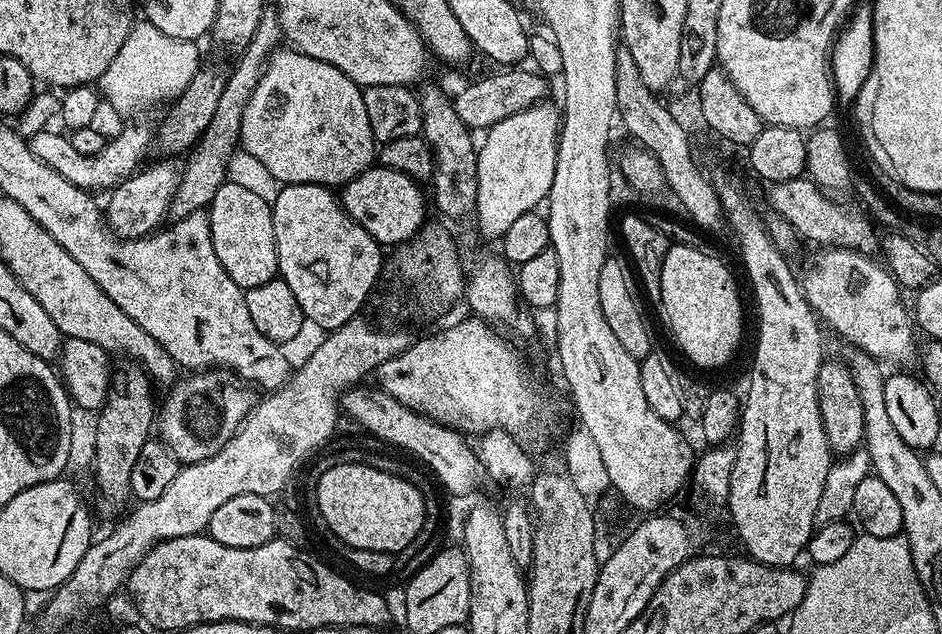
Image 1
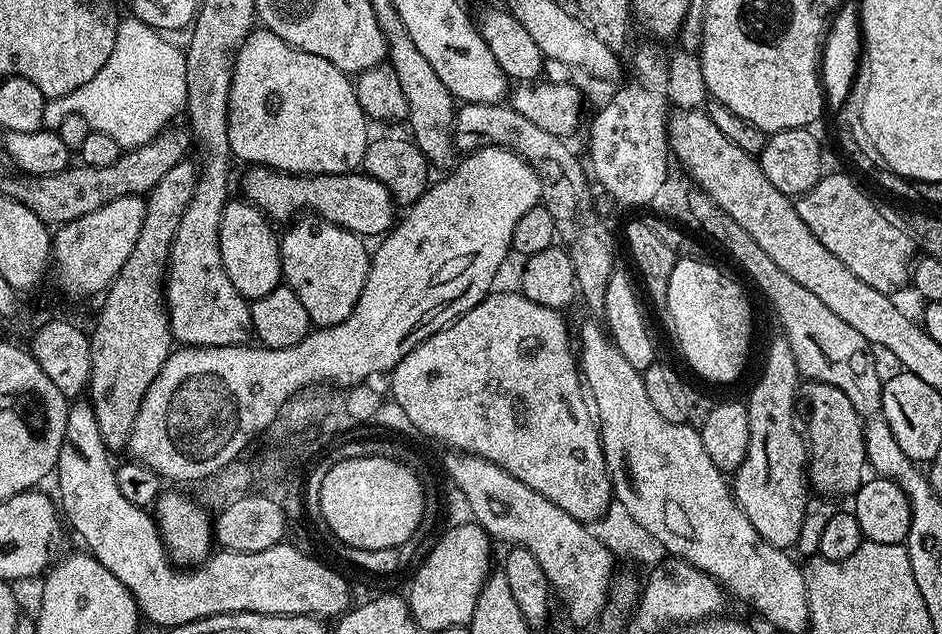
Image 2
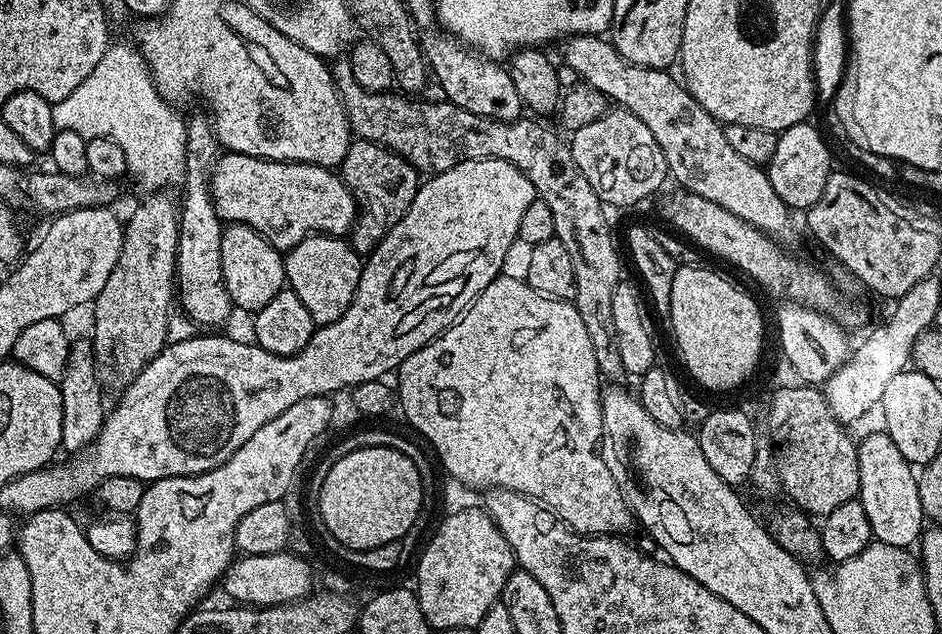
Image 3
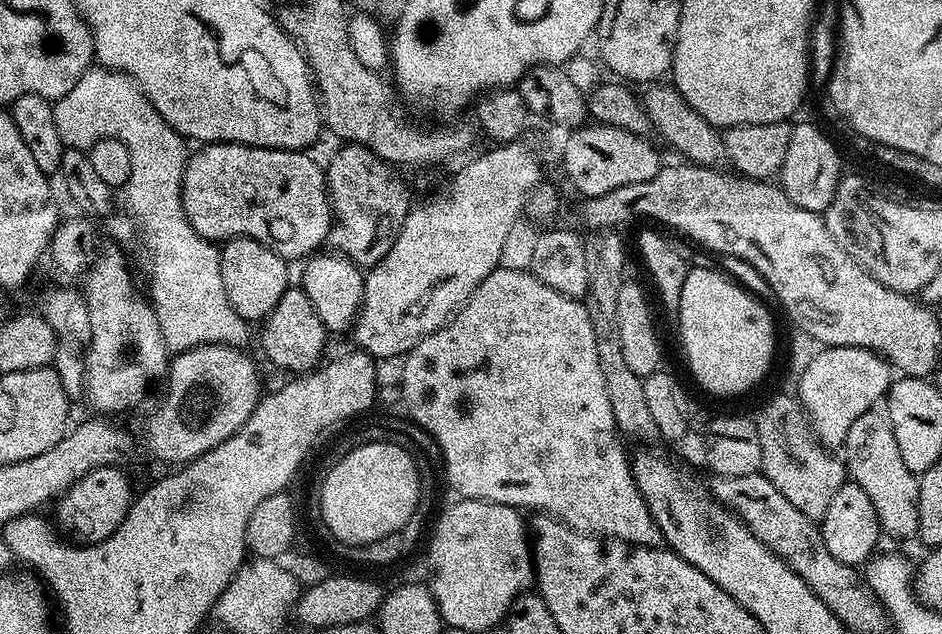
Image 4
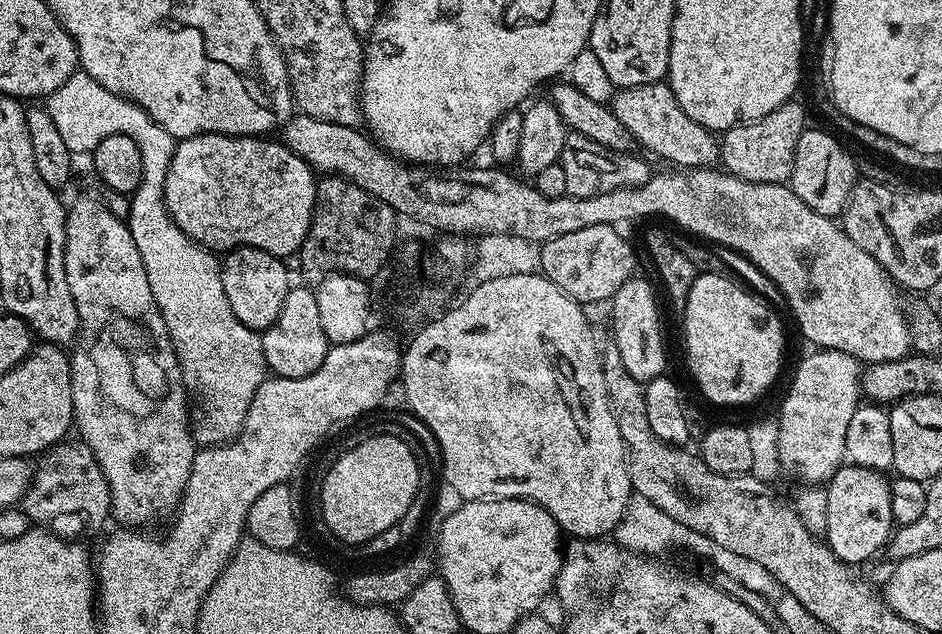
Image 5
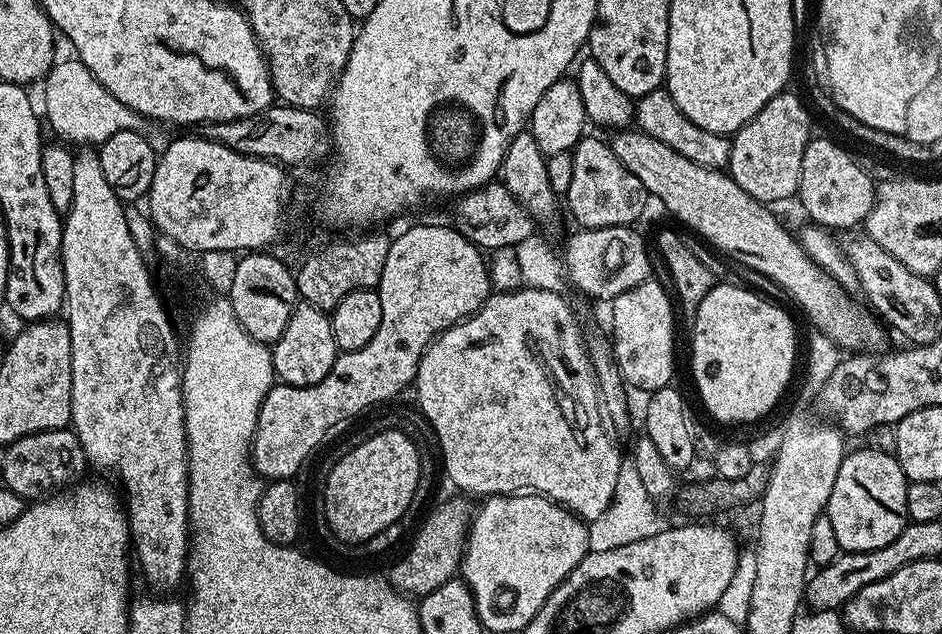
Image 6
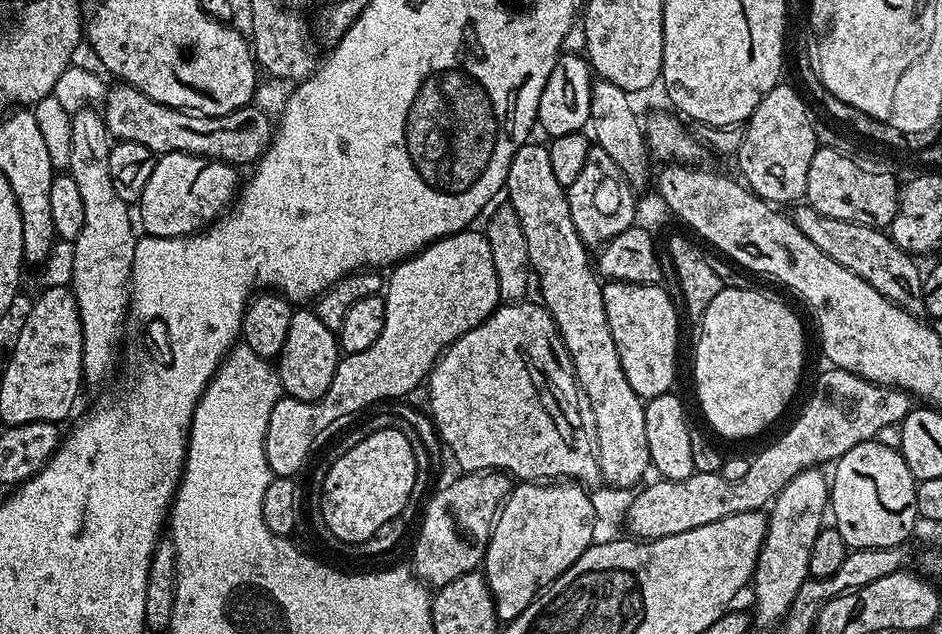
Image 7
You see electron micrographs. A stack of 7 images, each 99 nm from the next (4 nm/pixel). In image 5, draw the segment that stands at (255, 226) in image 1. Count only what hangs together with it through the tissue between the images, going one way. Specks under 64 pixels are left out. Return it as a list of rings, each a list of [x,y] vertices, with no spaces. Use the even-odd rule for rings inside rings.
[[[233,248],[223,257],[220,270],[222,286],[226,290],[226,298],[230,298],[230,310],[234,310],[234,314],[238,314],[238,318],[246,327],[253,330],[263,330],[269,328],[278,318],[290,287],[288,268],[284,264],[287,263],[281,257],[257,248]]]

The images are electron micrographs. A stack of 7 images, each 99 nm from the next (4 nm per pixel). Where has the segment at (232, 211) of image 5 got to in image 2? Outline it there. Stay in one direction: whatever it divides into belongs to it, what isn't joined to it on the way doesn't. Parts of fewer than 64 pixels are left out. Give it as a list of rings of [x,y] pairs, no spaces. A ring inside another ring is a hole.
[[[259,166],[249,167],[247,171],[243,195],[272,222],[288,222],[301,213],[311,214],[321,216],[326,222],[334,222],[334,226],[350,230],[358,237],[380,238],[393,227],[398,212],[390,190],[360,170],[317,176],[292,176],[289,172],[273,172],[270,168]]]

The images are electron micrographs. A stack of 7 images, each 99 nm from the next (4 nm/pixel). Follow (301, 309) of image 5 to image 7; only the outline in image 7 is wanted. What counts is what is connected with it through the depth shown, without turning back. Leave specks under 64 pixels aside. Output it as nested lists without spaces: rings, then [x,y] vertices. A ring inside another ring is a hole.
[[[293,311],[290,330],[286,330],[286,346],[282,346],[278,357],[281,389],[296,400],[320,400],[326,390],[330,390],[330,382],[334,382],[334,370],[341,359],[337,333],[331,332],[318,319],[315,311]]]

